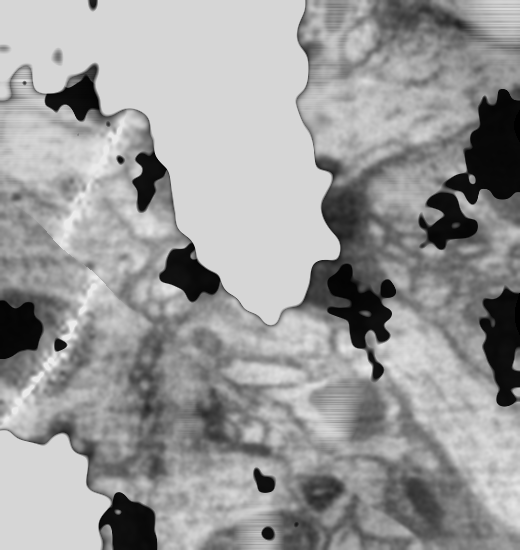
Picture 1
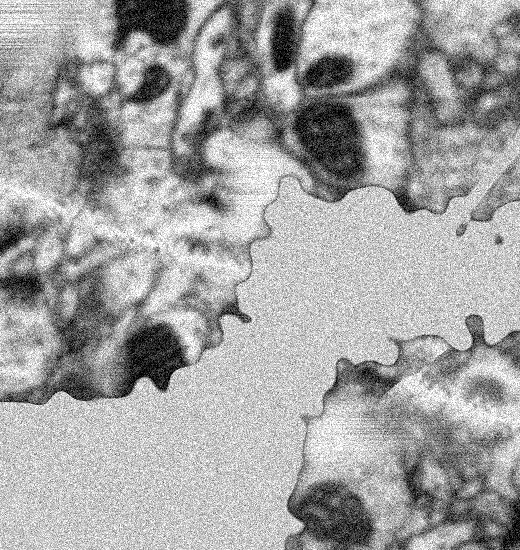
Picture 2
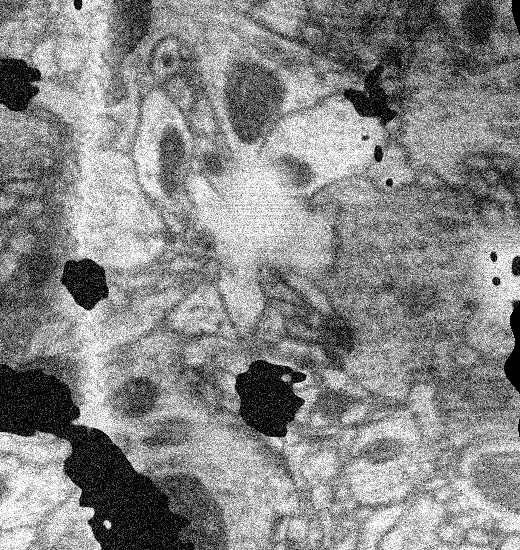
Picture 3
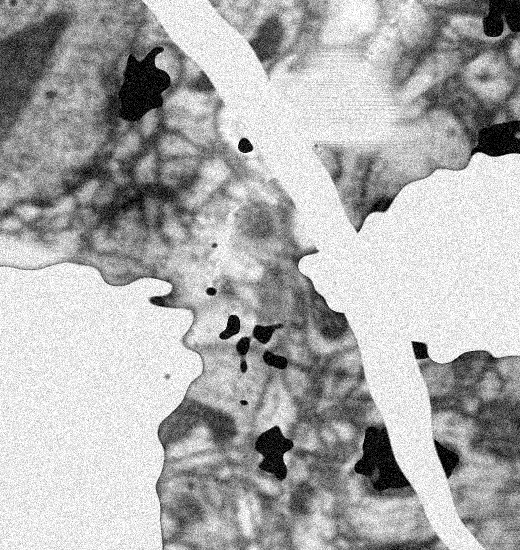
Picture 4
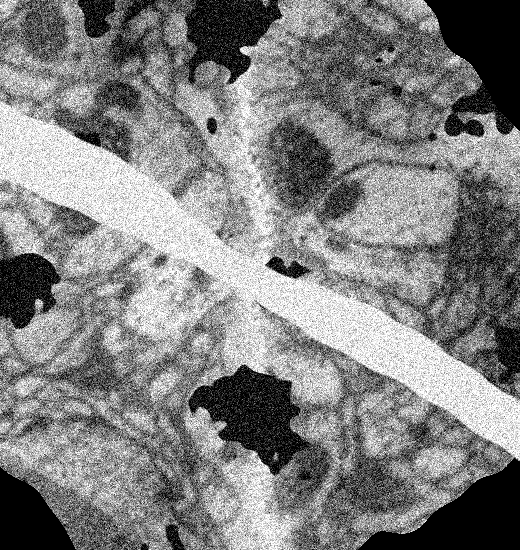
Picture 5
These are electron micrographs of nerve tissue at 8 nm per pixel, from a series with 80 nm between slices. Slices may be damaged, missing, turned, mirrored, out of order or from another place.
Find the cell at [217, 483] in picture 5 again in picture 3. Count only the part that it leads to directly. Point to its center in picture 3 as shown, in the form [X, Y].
[71, 53]

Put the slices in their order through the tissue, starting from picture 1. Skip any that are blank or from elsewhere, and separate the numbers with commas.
1, 3, 2, 5, 4

